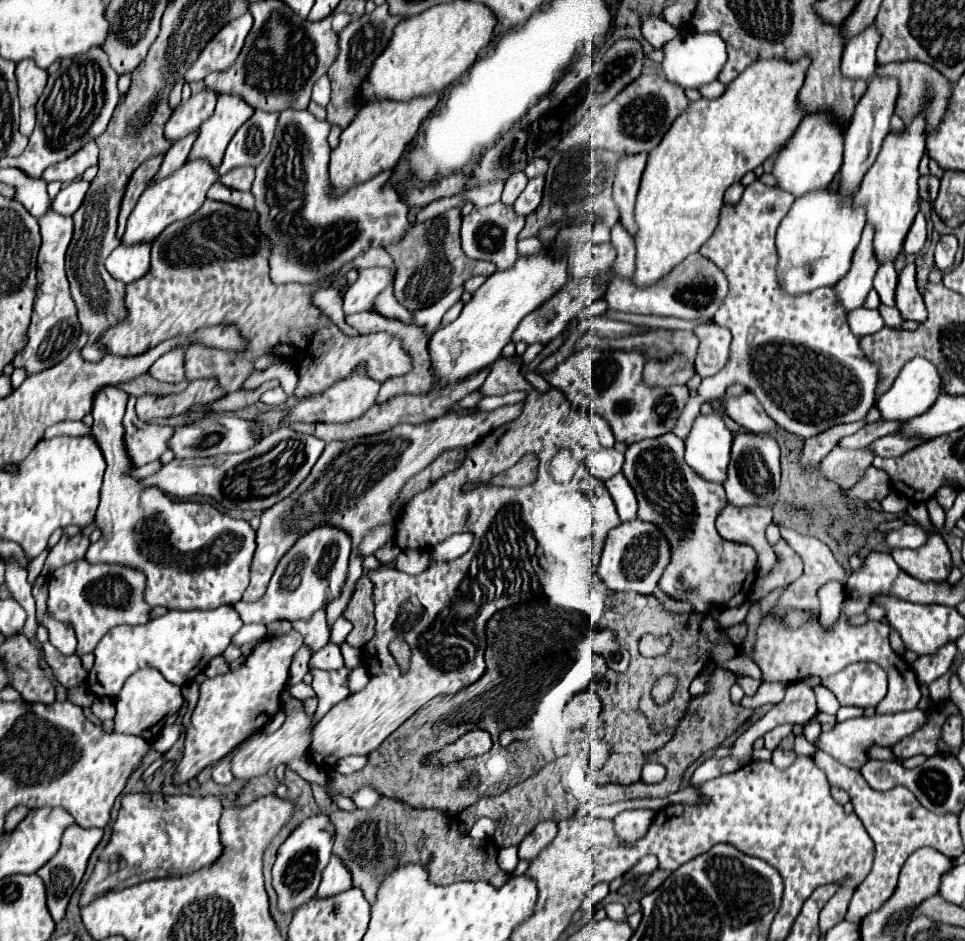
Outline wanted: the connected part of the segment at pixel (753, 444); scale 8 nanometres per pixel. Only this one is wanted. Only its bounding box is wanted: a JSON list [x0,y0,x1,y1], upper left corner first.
[723,433,779,507]

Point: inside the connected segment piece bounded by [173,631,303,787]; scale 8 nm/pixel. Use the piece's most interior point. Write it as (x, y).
(231, 707)

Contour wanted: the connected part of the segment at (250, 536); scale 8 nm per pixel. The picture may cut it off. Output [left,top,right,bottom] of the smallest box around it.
[85,389,255,609]

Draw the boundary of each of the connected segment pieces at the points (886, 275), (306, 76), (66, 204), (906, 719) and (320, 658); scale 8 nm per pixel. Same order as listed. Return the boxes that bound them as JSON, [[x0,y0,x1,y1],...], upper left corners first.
[[875,261,897,307],[205,1,339,113],[53,179,89,215],[817,709,925,769],[309,643,343,671]]

